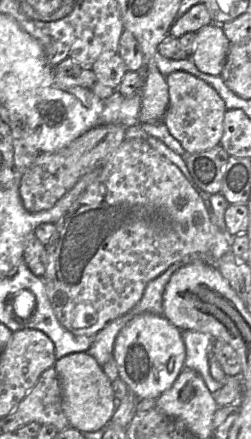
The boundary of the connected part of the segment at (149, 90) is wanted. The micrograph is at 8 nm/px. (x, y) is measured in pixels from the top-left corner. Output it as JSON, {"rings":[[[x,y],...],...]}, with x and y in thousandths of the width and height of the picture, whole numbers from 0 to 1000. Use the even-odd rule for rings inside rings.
{"rings":[[[622,146],[574,157],[574,194],[562,223],[558,278],[649,278],[673,214],[657,173],[637,166]]]}

